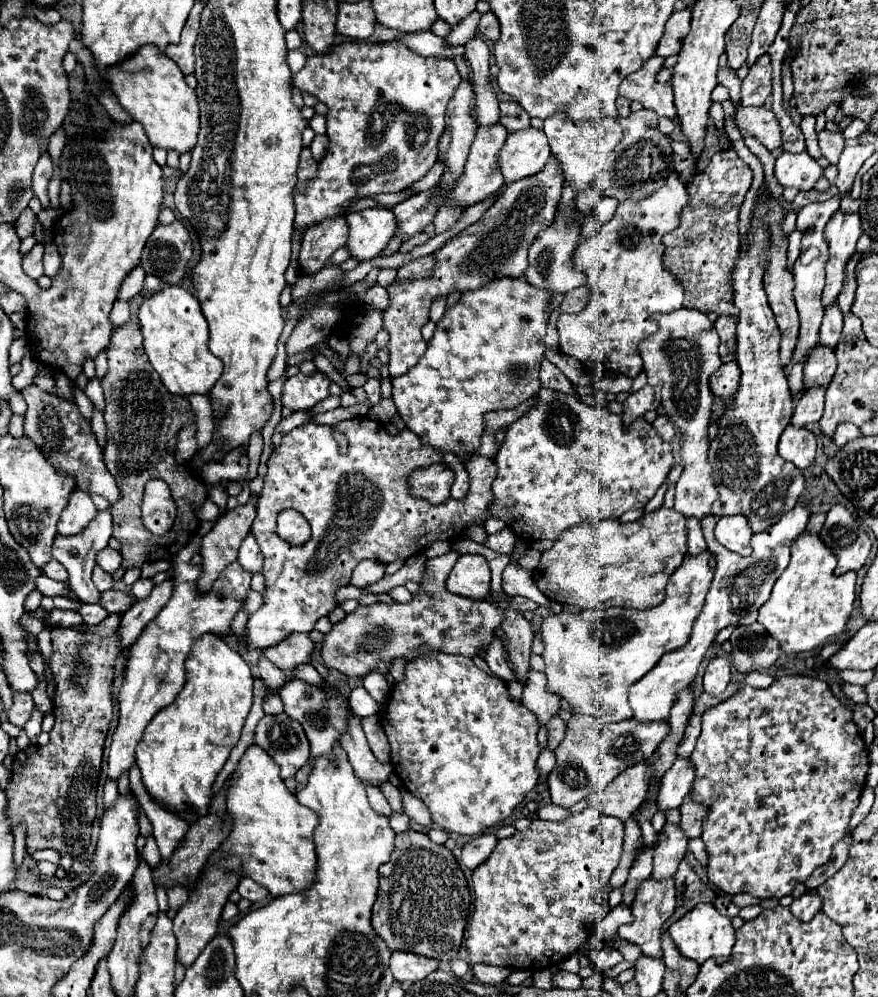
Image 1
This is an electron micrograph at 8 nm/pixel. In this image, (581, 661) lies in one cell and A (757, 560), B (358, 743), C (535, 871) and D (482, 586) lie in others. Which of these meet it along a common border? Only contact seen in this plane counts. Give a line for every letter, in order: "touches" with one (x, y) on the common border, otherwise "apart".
A: touches (670, 651)
B: apart
C: apart
D: apart

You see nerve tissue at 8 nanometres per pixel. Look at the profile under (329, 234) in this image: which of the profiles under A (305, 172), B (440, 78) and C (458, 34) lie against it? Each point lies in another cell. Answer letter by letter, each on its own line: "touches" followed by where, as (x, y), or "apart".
A: apart
B: touches (322, 220)
C: apart

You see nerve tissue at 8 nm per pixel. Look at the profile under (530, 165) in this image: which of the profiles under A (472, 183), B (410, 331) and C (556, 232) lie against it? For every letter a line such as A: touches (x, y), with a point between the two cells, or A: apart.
A: touches (498, 162)
B: touches (529, 175)
C: apart

